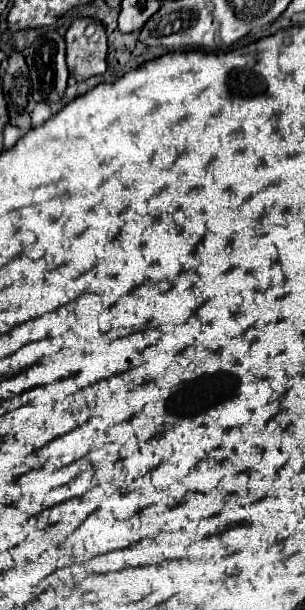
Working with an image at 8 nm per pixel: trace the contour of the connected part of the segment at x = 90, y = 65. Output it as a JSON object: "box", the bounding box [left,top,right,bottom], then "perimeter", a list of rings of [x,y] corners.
{"box":[65,19,107,81],"perimeter":[[[75,19],[65,33],[67,67],[75,81],[101,75],[107,69],[107,35],[97,19]]]}

